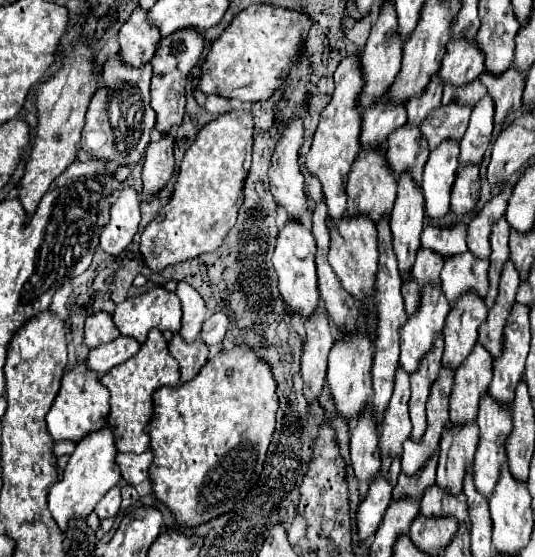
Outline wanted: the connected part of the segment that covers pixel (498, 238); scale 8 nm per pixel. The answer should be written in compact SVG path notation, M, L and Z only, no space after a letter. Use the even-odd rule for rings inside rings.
M499 219L495 223L495 229L491 231L491 267L489 267L489 293L487 293L487 309L493 309L495 305L495 297L499 291L499 275L505 267L505 263L509 261L509 235L511 229L503 219Z

